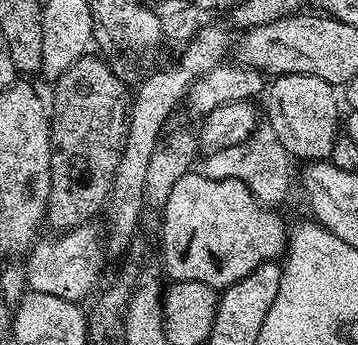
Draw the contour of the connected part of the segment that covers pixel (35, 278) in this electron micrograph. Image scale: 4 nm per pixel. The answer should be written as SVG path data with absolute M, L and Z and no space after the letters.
M96 223L74 227L67 230L63 237L64 250L61 251L60 257L29 256L23 262L22 268L26 285L31 291L42 292L45 295L56 295L59 299L80 303L83 302L83 297L89 296L88 298L91 298L94 290L101 284L100 272L104 269L106 241L103 236L100 238L100 229Z

